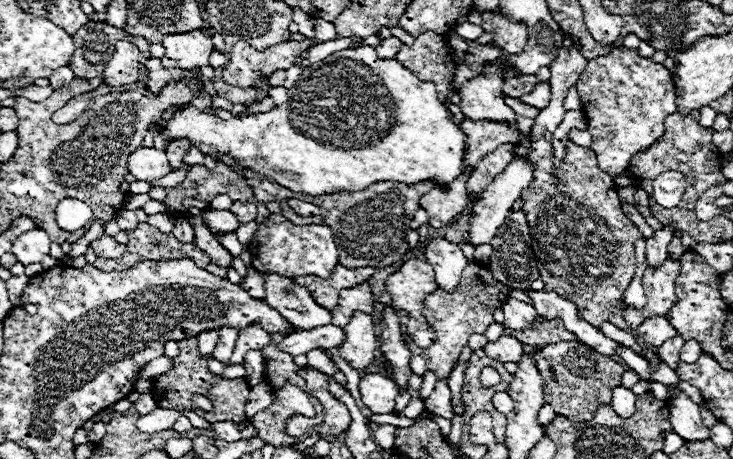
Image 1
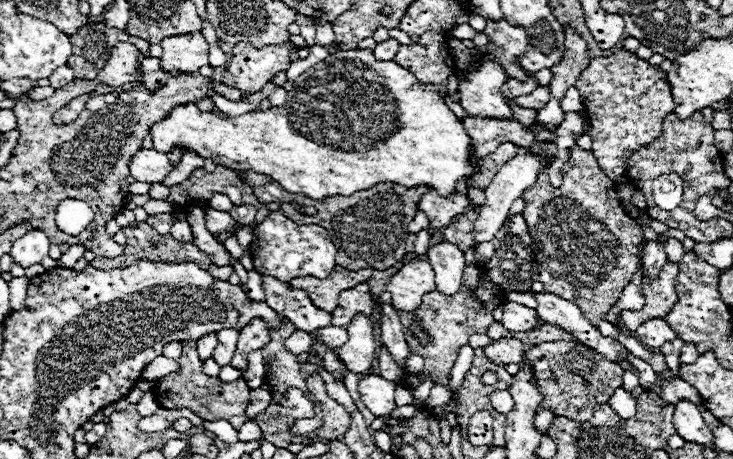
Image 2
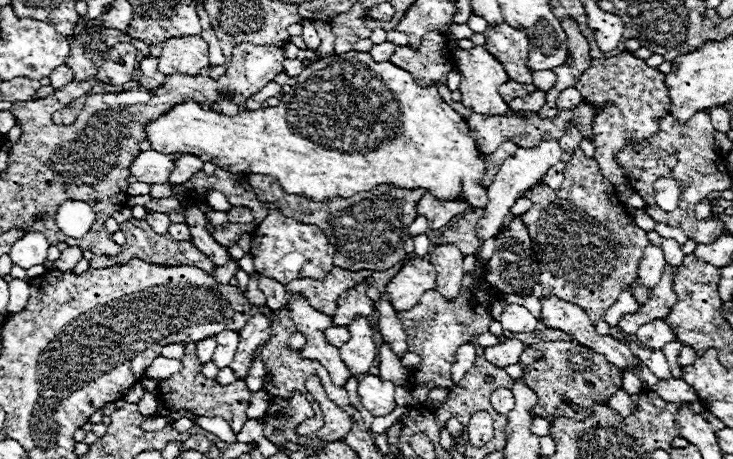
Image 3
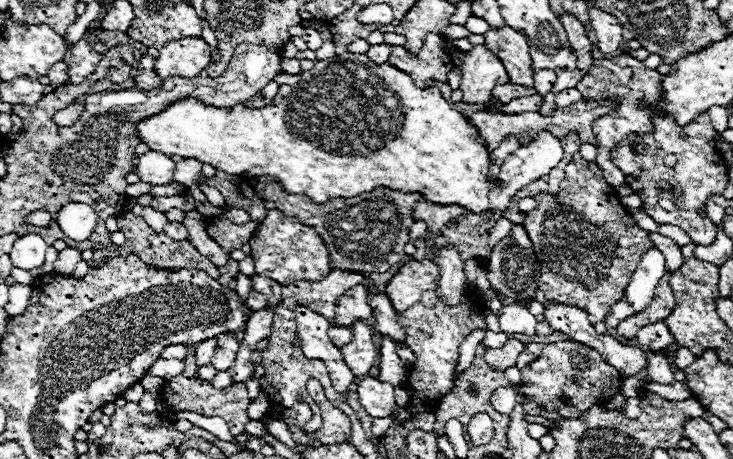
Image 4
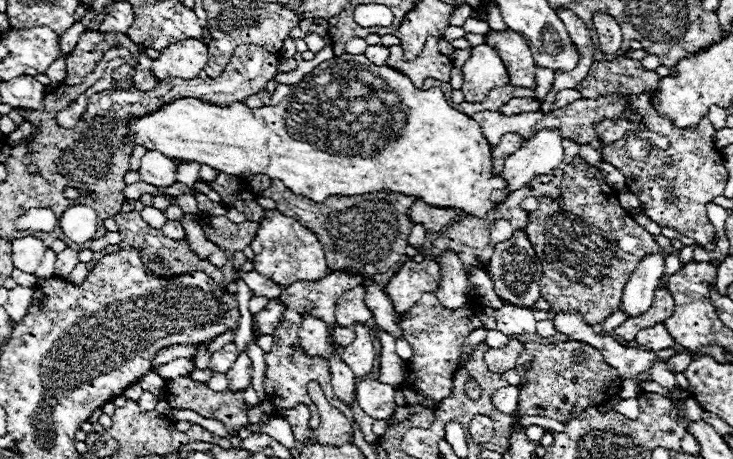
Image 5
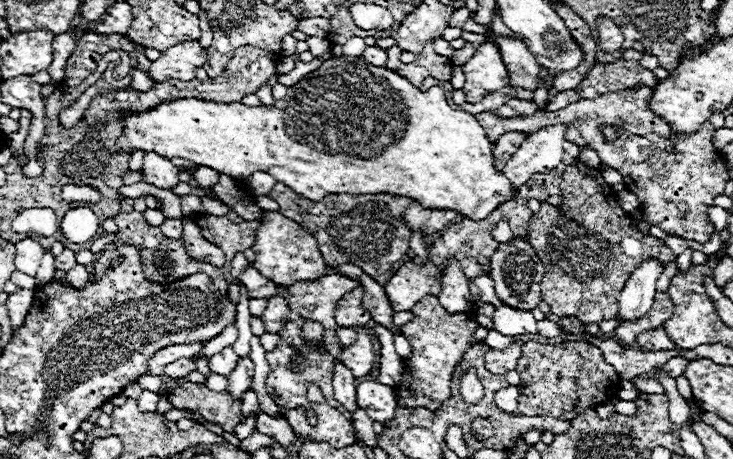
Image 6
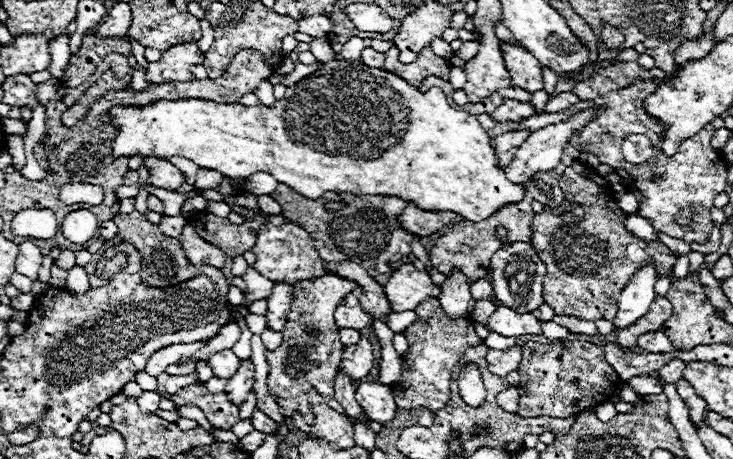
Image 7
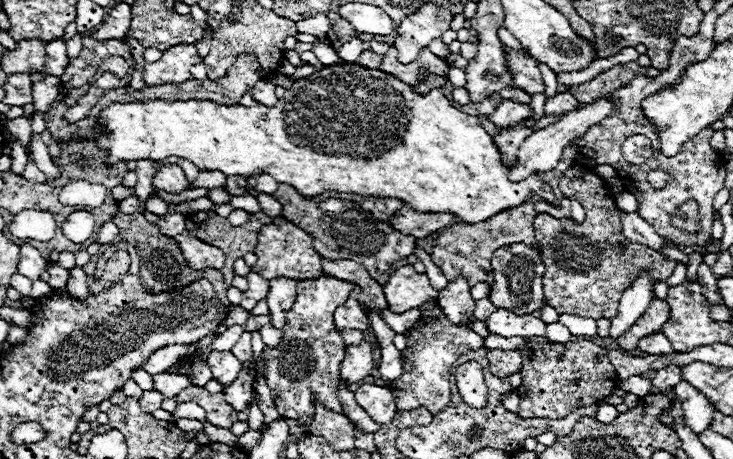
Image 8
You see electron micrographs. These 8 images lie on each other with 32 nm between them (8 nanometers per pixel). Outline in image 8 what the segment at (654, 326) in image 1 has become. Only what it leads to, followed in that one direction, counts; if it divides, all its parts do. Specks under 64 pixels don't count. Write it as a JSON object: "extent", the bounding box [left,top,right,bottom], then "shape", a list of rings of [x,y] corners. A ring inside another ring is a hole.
{"extent":[638,332,674,354],"shape":[[[656,332],[656,334],[650,334],[650,336],[644,336],[640,342],[638,342],[638,348],[646,354],[666,354],[666,352],[674,352],[672,350],[672,344],[668,342],[668,338],[662,334],[662,332]]]}

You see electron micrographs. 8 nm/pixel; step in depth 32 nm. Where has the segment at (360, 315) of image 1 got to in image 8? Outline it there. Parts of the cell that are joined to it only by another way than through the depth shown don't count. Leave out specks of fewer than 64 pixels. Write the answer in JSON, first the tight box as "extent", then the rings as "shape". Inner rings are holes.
{"extent":[340,342,372,386],"shape":[[[362,342],[360,346],[348,346],[342,366],[340,366],[340,378],[350,386],[366,376],[370,376],[372,370],[372,346],[368,342]]]}

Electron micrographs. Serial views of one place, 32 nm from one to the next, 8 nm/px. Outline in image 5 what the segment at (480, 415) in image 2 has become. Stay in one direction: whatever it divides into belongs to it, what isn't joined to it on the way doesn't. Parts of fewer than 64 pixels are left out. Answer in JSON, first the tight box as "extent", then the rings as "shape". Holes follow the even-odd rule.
{"extent":[470,416,494,442],"shape":[[[474,416],[474,420],[470,422],[470,434],[476,442],[488,442],[490,436],[494,434],[492,420],[486,416]]]}

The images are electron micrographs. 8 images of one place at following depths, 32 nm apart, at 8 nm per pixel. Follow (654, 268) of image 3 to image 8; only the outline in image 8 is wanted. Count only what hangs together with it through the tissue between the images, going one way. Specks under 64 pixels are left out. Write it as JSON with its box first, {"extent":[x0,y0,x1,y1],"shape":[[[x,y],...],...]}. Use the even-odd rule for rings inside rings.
{"extent":[610,276,652,340],"shape":[[[640,276],[620,298],[620,306],[618,306],[618,314],[612,320],[610,326],[610,338],[618,340],[640,316],[642,312],[650,306],[652,298],[652,288],[650,288],[650,278],[648,276]]]}

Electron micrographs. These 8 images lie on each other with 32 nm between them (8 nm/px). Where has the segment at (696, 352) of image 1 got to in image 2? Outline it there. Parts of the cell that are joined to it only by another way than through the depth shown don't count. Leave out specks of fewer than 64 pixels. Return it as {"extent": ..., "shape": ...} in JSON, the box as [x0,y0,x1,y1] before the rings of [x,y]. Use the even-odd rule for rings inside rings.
{"extent":[680,344,698,364],"shape":[[[684,344],[682,352],[680,352],[680,364],[692,364],[694,360],[698,360],[698,350],[694,344]]]}

